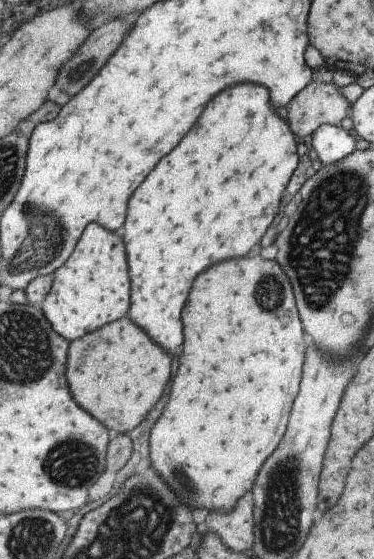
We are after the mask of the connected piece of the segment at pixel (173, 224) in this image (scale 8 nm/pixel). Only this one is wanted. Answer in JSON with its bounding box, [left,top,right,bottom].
[124,84,301,352]

